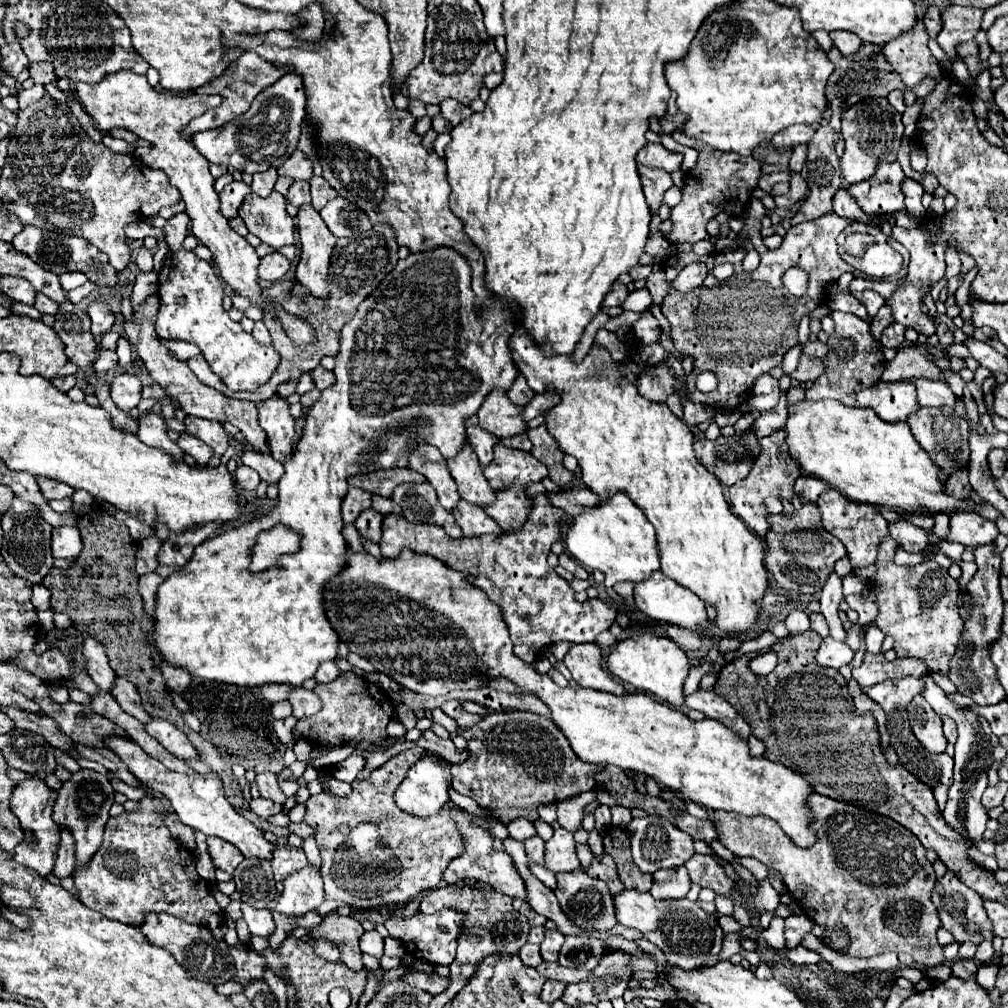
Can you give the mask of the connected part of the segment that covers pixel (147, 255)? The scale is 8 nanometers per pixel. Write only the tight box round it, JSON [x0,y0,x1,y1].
[135,246,153,272]

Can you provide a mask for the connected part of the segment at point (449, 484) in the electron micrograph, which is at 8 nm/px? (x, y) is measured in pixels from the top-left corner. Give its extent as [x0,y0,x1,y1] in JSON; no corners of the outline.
[409,446,459,510]

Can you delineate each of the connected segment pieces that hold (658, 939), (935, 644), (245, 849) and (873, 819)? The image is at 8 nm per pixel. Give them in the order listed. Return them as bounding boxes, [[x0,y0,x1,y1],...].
[[613,890,723,968],[871,536,963,676],[107,734,275,860],[711,792,945,966]]

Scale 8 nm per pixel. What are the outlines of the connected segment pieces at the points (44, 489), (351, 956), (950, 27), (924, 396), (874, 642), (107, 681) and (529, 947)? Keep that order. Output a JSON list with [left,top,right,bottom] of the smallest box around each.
[[37,478,75,500],[309,912,365,970],[937,6,983,60],[913,378,955,410],[865,622,885,652],[83,636,115,692],[519,942,543,968]]

